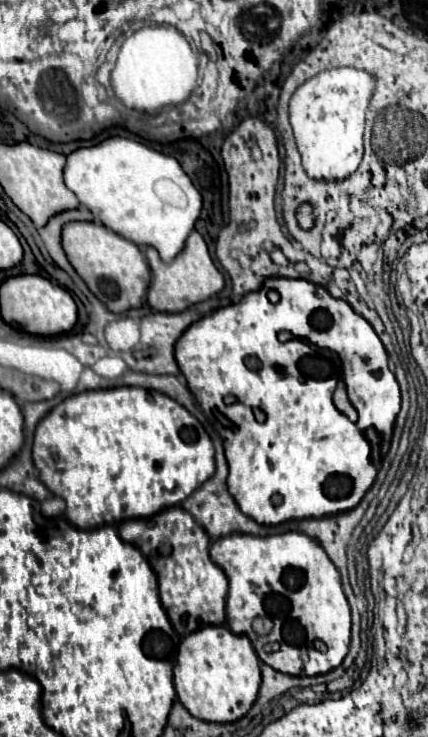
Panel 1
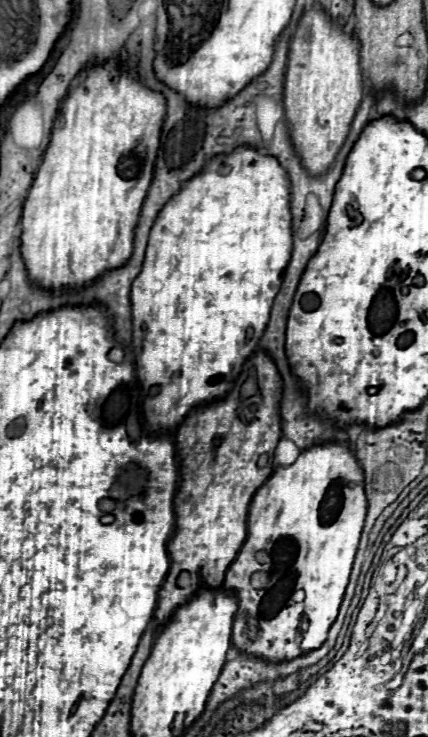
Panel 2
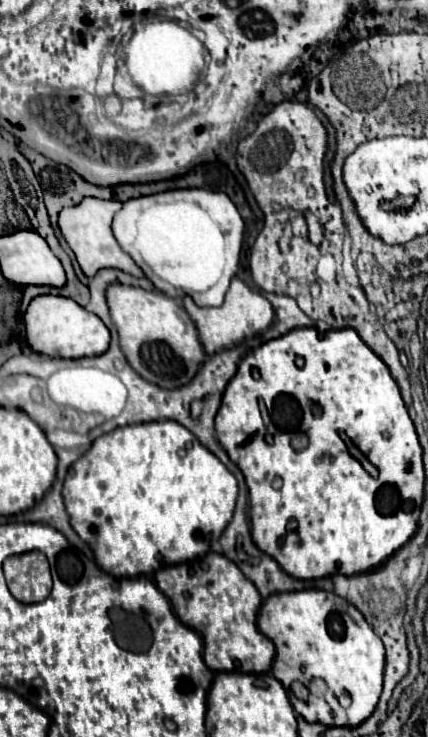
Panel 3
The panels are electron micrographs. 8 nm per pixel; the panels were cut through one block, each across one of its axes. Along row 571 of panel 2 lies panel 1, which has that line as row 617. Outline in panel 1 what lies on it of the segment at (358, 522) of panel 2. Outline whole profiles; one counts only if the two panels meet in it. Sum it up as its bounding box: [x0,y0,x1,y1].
[210,532,350,676]

